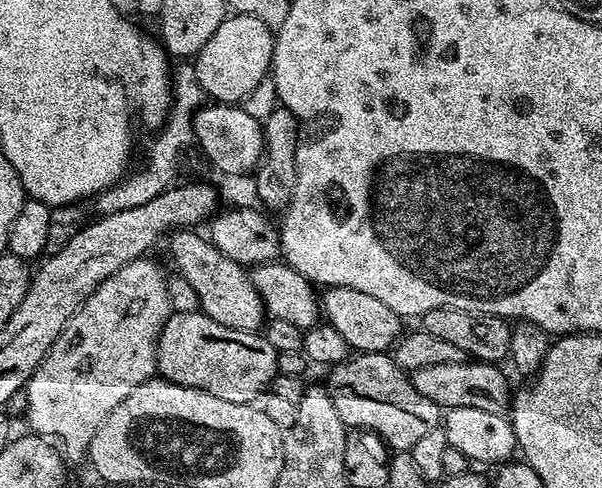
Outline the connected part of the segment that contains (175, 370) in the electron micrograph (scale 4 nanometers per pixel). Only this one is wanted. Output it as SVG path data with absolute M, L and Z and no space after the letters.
M201 310L172 313L164 322L158 341L156 370L159 378L214 393L214 397L222 397L222 401L255 404L278 374L277 354L263 334L218 325L218 321Z

